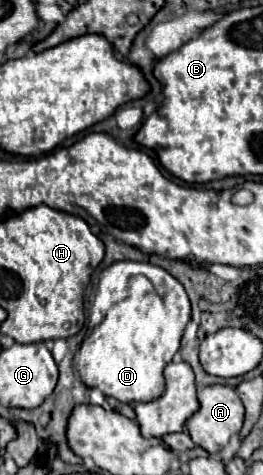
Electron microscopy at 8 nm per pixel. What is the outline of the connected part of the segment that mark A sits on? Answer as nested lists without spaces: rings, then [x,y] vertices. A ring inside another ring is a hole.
[[[214,384],[198,390],[198,402],[200,402],[200,408],[186,422],[188,434],[194,440],[194,444],[202,446],[208,454],[218,454],[228,444],[230,436],[240,432],[242,420],[244,420],[244,406],[236,390],[222,384]]]

